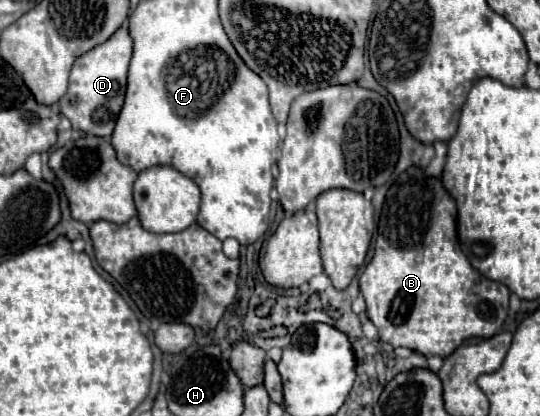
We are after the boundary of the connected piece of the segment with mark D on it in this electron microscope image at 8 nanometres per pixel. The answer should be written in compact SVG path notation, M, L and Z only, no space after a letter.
M123 23L105 43L81 55L69 75L69 89L61 97L61 113L71 121L73 129L93 133L97 137L111 137L117 115L123 107L127 69L133 55L133 39L129 35L127 23Z

